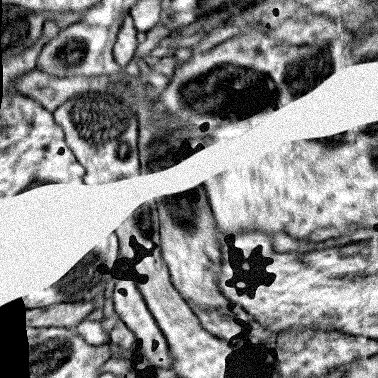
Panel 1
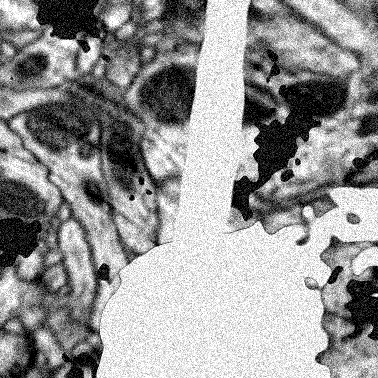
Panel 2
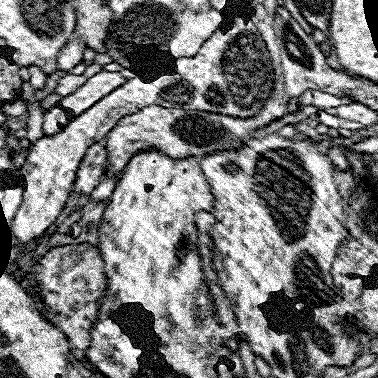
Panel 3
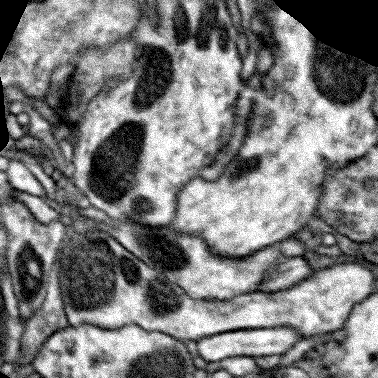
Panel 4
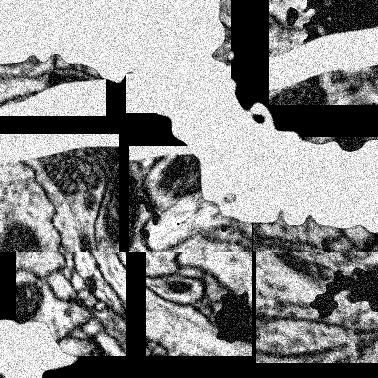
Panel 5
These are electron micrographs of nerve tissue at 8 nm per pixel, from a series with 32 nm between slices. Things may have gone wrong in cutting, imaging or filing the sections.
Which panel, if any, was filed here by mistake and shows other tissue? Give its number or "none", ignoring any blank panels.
none

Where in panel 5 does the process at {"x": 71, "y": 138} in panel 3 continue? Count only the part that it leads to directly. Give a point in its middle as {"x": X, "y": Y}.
{"x": 72, "y": 180}

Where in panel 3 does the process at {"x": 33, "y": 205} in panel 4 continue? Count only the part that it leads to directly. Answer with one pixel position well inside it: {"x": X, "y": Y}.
{"x": 325, "y": 101}

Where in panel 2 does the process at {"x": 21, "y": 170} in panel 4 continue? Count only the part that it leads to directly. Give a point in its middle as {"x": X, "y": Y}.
{"x": 117, "y": 16}

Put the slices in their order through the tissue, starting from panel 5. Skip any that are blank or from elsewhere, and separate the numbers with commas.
5, 2, 1, 3, 4

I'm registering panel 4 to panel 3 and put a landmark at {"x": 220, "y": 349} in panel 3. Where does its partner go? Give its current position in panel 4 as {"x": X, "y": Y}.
{"x": 268, "y": 85}

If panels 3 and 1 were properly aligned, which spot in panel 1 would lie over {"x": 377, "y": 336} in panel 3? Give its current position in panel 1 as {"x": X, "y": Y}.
{"x": 370, "y": 0}

